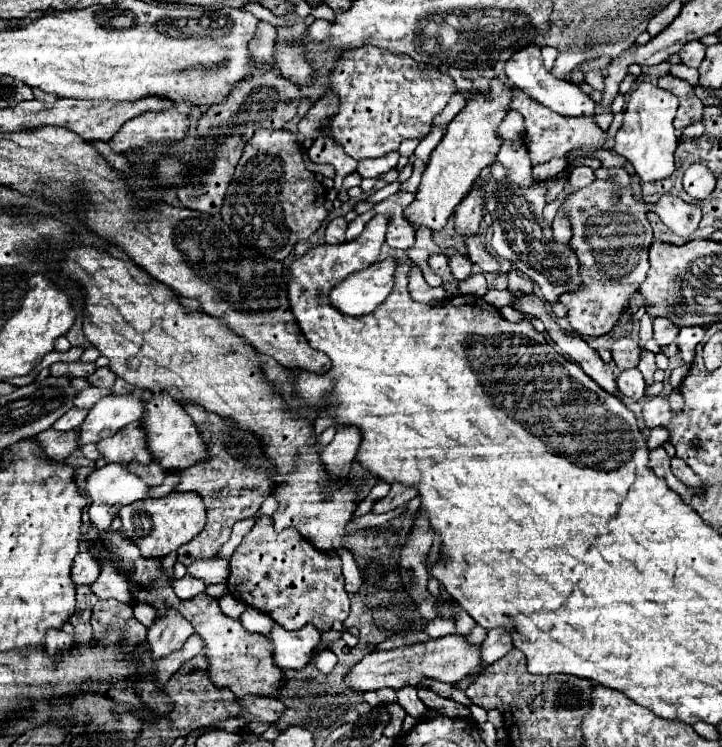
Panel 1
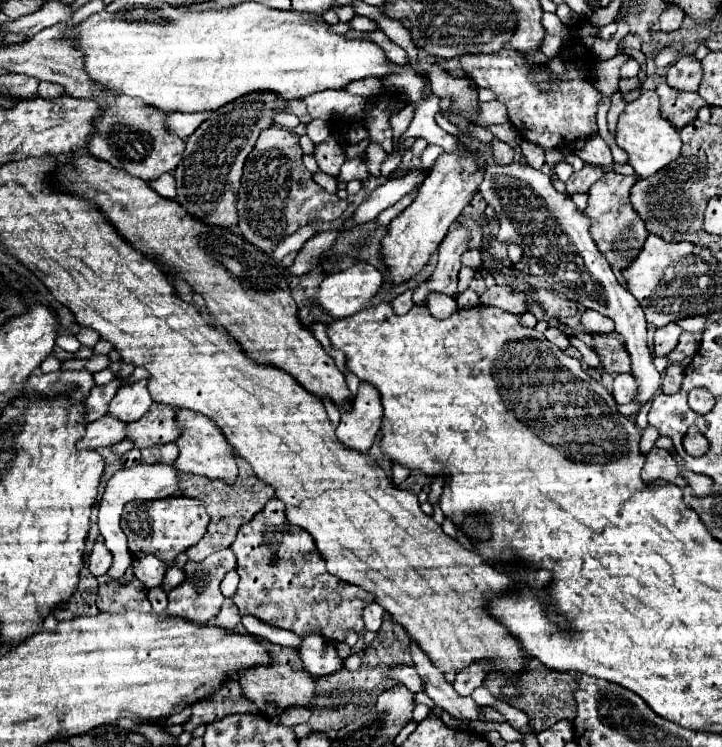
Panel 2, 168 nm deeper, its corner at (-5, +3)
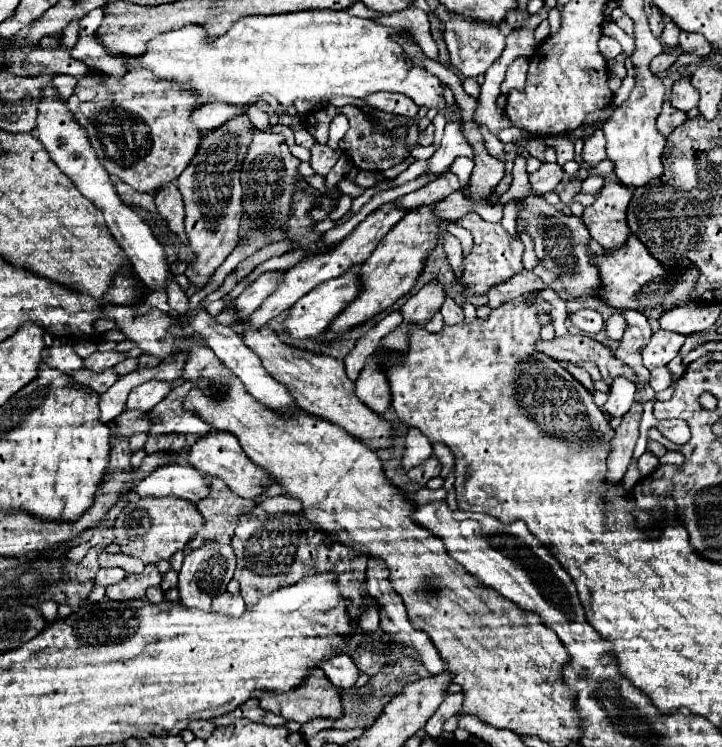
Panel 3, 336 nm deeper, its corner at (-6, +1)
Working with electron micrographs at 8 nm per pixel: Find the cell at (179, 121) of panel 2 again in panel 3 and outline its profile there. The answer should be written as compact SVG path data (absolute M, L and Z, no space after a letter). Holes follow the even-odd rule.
M207 103L197 111L193 111L191 119L199 129L213 131L213 129L219 129L223 123L227 123L229 119L245 113L245 109L247 107L231 107L227 103Z

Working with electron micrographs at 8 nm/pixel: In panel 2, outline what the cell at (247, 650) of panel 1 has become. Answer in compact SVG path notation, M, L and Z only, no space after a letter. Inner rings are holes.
M260 639L270 653L270 665L254 665L254 669L244 669L242 673L238 673L238 683L242 689L242 695L250 701L256 703L256 707L268 715L268 717L276 717L278 713L282 713L284 709L292 707L292 705L304 705L310 707L312 699L316 695L316 685L314 679L302 669L302 661L298 657L298 651L292 647L280 647L274 645L266 639Z

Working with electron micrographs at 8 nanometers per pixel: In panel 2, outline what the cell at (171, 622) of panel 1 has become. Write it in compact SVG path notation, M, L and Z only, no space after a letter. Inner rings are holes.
M230 547L218 551L218 553L210 555L210 557L206 557L204 561L198 561L198 563L188 561L186 567L184 567L186 581L168 593L168 609L166 609L166 615L186 617L186 619L194 621L196 625L210 623L218 615L220 605L222 605L222 599L224 599L224 595L220 593L220 581L234 567L236 567L236 557L234 557L234 553L232 553Z

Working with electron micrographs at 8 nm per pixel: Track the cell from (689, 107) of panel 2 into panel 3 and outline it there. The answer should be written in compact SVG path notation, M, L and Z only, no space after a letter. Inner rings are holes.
M665 101L663 103L663 109L661 109L659 117L657 117L657 129L667 137L673 129L677 129L679 125L683 125L685 119L687 117L685 117L683 111L677 111L675 107L671 107L669 101Z

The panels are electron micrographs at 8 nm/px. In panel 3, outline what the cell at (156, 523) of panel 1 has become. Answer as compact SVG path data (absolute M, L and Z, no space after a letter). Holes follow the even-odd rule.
M175 495L167 497L141 497L129 501L125 509L115 519L115 543L121 547L121 553L141 559L143 563L157 563L169 559L175 551L183 549L203 527L203 517L197 511L195 503L179 499Z

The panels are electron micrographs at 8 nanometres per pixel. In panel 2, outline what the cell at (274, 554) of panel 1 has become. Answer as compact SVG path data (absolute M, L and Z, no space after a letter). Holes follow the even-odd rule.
M276 497L246 525L240 527L238 535L236 535L236 541L230 545L236 559L238 559L238 575L240 581L238 589L234 593L234 603L236 607L240 609L241 615L256 615L258 619L270 623L270 625L276 625L280 629L288 629L288 631L294 631L296 635L304 635L304 633L322 633L326 639L332 639L332 641L344 641L344 633L348 629L354 629L356 633L362 633L362 609L366 601L370 601L372 595L368 597L362 597L362 589L354 589L354 587L348 587L348 583L344 583L342 579L330 575L324 567L324 559L320 557L310 533L306 533L304 529L298 529L298 527L290 527L286 523L286 517L284 517L284 503L278 501ZM354 591L358 591L360 595L360 605L350 605L350 595L356 595Z

